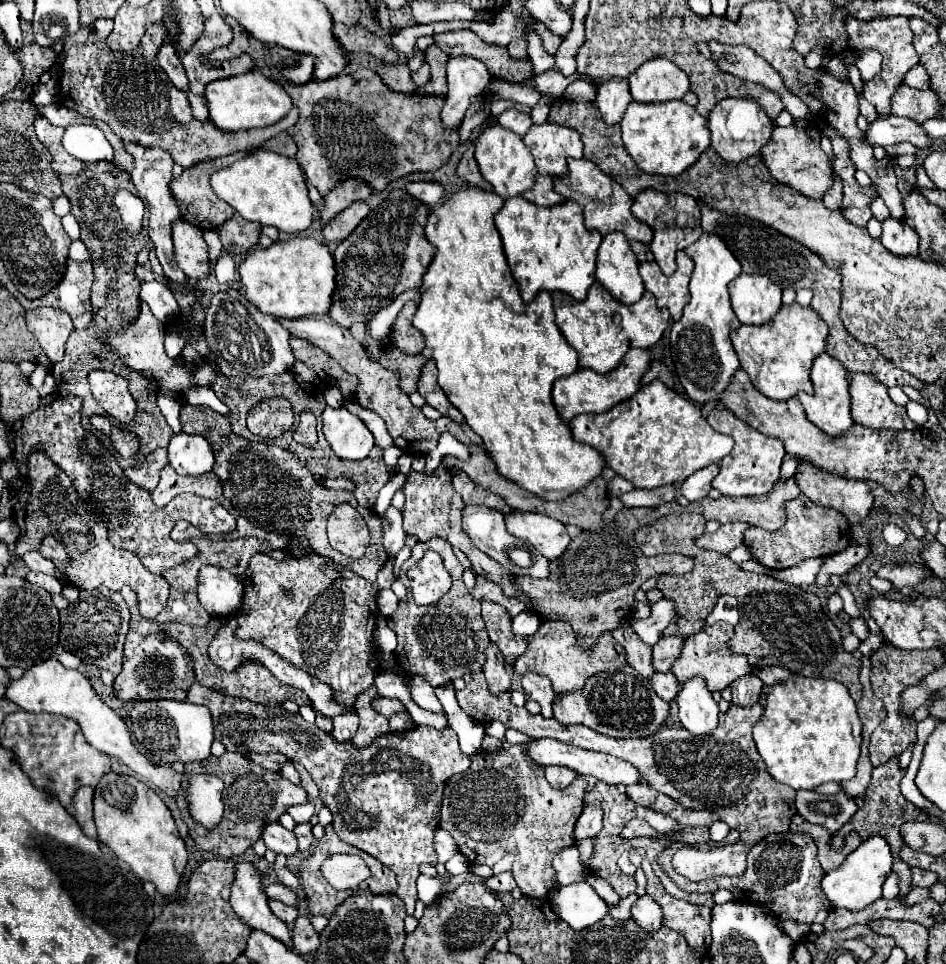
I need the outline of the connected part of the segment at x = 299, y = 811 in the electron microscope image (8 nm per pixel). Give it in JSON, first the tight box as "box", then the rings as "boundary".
{"box":[287,802,315,824],"boundary":[[[305,802],[305,804],[299,804],[299,806],[291,806],[287,808],[287,814],[291,814],[291,818],[301,824],[301,822],[309,822],[309,818],[315,814],[315,808],[311,802]]]}

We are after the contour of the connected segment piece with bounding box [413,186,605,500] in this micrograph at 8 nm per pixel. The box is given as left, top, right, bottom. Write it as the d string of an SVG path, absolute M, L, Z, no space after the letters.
M463 186L459 188L451 198L443 200L439 206L431 208L429 210L429 216L427 216L427 226L425 226L425 238L435 246L435 256L423 276L423 286L421 286L421 300L419 300L419 306L417 306L417 312L413 316L413 326L423 334L423 340L425 340L425 348L431 352L437 368L439 368L439 386L443 388L443 392L447 394L449 402L465 416L465 422L471 426L471 430L475 434L479 434L485 442L485 450L487 454L491 456L491 460L497 464L497 470L499 474L507 476L509 480L515 480L521 488L529 490L529 492L535 492L537 496L541 498L547 498L547 500L561 500L565 496L569 496L571 492L577 492L579 488L583 488L585 484L589 484L595 476L601 474L601 468L605 466L603 462L603 456L587 446L587 444L581 444L581 442L575 442L571 438L571 432L569 432L569 426L565 422L559 420L559 414L555 412L555 406L553 406L553 400L551 400L551 386L557 378L563 378L563 376L569 376L573 372L579 370L579 364L577 364L577 352L567 344L567 340L561 336L557 324L555 324L555 312L553 312L553 300L551 300L551 294L549 292L539 292L535 296L533 302L525 304L521 300L521 294L519 294L519 288L515 284L515 278L511 276L511 270L507 266L507 260L505 260L505 254L503 254L503 244L501 244L501 236L493 224L493 216L497 210L501 210L501 206L505 204L505 200L497 194L491 194L491 192L485 192L485 190L479 190L475 186Z

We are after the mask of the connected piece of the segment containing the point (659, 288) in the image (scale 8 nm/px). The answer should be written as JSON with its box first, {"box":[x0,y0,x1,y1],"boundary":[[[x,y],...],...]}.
{"box":[641,250,693,320],"boundary":[[[681,250],[677,252],[677,270],[673,276],[663,276],[657,262],[641,262],[641,278],[645,290],[657,298],[657,308],[667,308],[673,320],[679,320],[689,302],[689,276],[693,260]]]}

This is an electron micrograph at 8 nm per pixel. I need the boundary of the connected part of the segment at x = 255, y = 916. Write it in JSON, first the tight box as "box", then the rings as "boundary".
{"box":[231,864,293,948],"boundary":[[[235,864],[235,882],[231,886],[231,906],[239,920],[249,922],[251,930],[261,930],[287,948],[293,946],[289,928],[269,910],[269,898],[261,888],[261,874],[253,864]]]}

